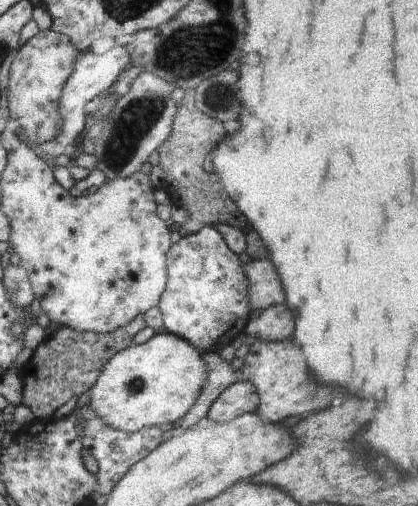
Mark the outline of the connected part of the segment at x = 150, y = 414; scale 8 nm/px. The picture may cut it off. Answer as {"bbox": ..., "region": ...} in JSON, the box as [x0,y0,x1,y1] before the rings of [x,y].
{"bbox":[89,332,208,432],"region":[[[162,332],[139,345],[130,345],[112,357],[112,360],[104,366],[103,373],[99,380],[90,388],[89,406],[104,420],[106,426],[124,430],[124,432],[136,432],[142,428],[152,428],[152,426],[170,427],[182,418],[196,398],[200,396],[204,384],[206,384],[208,372],[206,364],[202,360],[200,353],[185,338],[179,335]]]}

